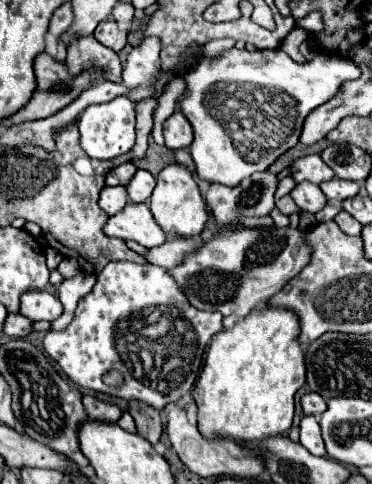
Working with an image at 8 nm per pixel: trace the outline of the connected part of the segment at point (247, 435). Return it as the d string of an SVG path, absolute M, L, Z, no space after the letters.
M260 304L234 328L212 338L202 374L192 390L198 406L198 428L204 438L248 442L290 430L294 394L306 382L304 348L296 342L298 332L298 318L292 312Z

